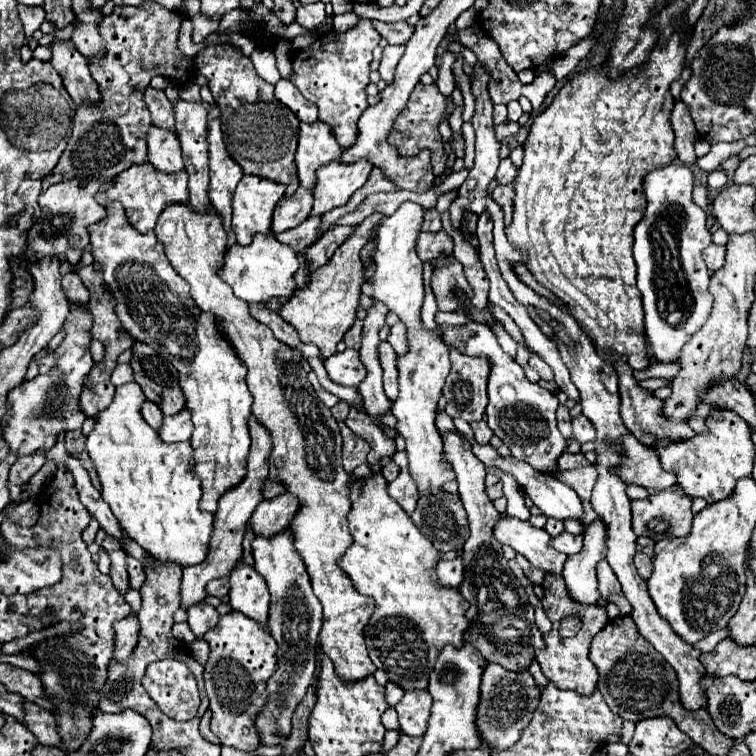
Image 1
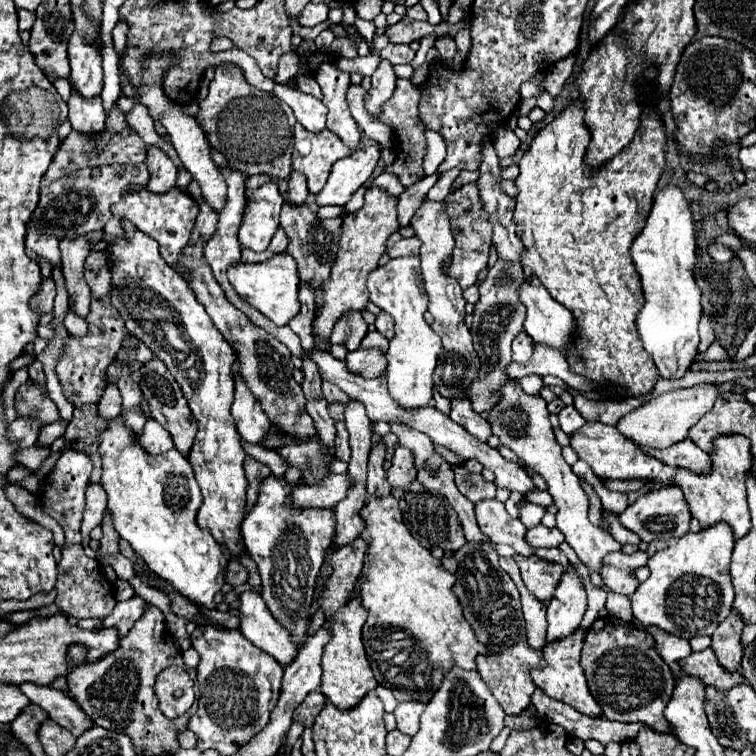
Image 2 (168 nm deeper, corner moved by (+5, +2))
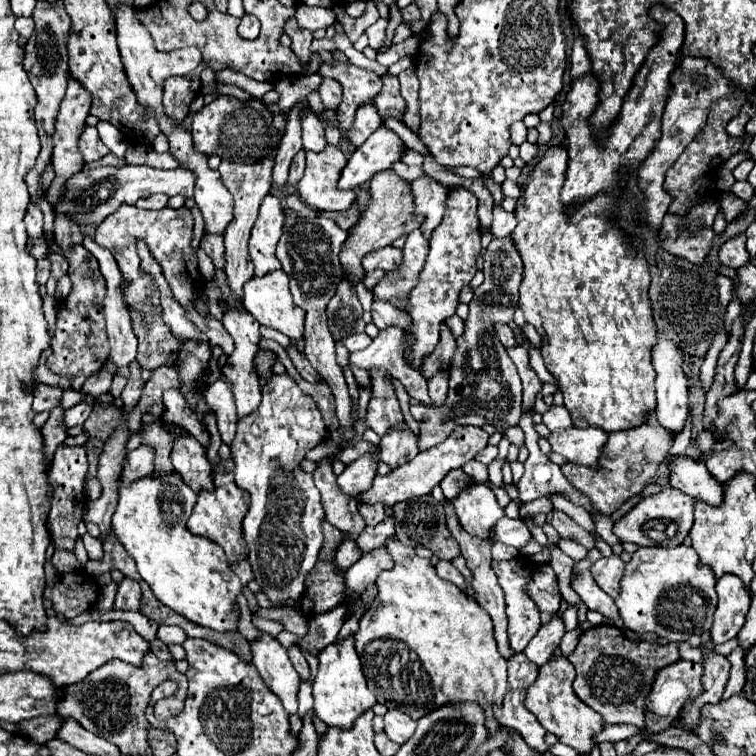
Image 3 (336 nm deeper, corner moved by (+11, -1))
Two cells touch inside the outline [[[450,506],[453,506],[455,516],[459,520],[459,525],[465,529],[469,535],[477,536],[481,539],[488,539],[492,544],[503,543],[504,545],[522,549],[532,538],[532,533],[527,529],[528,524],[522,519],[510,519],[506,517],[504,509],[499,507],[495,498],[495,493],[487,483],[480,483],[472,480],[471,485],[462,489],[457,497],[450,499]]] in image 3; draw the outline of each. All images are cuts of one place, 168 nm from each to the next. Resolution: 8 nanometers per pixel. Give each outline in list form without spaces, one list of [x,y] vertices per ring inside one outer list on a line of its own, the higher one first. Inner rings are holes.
[[[472,480],[471,485],[459,491],[457,497],[449,502],[450,506],[453,506],[459,525],[469,535],[481,539],[490,538],[496,522],[506,515],[504,509],[499,507],[491,487],[479,481]]]
[[[504,516],[496,522],[496,526],[492,530],[492,536],[488,538],[488,541],[492,544],[503,543],[518,550],[522,549],[532,538],[531,531],[527,529],[528,524],[522,519],[510,519]]]

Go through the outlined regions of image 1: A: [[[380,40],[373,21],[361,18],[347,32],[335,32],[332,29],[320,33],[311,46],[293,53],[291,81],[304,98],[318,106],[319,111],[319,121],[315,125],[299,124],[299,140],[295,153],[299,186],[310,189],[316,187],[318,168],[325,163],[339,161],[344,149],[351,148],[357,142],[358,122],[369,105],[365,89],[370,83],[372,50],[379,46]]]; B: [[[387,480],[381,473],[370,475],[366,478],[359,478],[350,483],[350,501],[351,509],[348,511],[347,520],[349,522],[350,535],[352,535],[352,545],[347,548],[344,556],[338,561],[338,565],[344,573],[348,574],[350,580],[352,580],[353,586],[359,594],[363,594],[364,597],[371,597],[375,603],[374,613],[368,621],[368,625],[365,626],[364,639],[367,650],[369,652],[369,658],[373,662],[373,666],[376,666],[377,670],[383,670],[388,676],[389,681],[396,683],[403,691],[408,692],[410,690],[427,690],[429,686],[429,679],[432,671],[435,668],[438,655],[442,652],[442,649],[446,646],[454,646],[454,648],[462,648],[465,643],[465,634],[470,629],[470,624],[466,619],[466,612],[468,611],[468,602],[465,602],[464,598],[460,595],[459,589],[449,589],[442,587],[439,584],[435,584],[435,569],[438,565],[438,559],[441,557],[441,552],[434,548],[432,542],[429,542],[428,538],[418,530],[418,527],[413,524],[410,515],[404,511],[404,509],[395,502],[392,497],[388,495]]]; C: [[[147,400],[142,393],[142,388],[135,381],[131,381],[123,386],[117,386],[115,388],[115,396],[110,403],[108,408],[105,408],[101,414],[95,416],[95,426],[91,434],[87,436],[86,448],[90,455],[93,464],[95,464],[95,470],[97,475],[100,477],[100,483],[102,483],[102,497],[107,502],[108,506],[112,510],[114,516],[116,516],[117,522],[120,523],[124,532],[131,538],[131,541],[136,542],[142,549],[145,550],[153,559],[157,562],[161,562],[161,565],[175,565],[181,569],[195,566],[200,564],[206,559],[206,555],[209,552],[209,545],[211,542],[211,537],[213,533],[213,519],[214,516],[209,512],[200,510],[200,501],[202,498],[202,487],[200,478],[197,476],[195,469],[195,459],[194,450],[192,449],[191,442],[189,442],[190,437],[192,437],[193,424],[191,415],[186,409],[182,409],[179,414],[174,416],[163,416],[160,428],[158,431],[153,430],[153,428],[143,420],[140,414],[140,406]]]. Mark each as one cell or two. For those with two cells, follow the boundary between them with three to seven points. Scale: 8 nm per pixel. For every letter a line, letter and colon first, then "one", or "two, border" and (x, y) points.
A: two, border (319, 121), (323, 121), (329, 127), (335, 139), (344, 148)
B: one
C: two, border (157, 431), (156, 433), (165, 442), (188, 441)

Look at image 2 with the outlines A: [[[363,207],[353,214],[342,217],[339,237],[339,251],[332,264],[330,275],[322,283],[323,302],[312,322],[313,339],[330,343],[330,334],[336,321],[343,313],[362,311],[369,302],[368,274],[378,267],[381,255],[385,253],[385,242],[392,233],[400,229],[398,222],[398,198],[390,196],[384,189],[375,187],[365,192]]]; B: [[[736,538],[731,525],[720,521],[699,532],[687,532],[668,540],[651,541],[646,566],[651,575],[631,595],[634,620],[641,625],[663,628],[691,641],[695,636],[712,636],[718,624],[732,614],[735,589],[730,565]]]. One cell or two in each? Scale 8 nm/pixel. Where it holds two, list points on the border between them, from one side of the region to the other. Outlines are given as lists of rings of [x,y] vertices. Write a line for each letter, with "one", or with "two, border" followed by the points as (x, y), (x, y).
A: one
B: one

